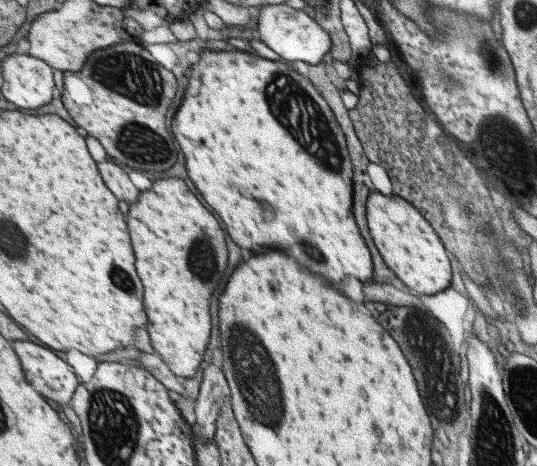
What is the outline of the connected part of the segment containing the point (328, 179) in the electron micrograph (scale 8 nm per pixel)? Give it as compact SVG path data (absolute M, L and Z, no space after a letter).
M206 50L200 55L198 63L192 69L190 81L188 81L188 89L186 89L186 99L180 107L180 111L176 113L174 121L172 121L172 131L176 133L176 139L180 141L184 155L188 157L188 175L190 179L196 183L198 191L202 193L204 201L208 201L208 205L214 209L214 213L218 213L218 217L222 217L228 235L244 249L252 249L258 253L264 253L268 249L278 249L278 251L286 251L290 257L298 259L302 265L308 265L308 269L312 269L312 273L324 277L326 281L340 281L344 277L354 277L358 281L370 279L372 277L372 263L370 263L370 253L364 245L364 239L360 237L354 217L352 217L352 205L350 205L350 197L352 197L352 171L350 171L350 163L348 163L348 155L346 155L346 143L344 143L344 135L338 129L330 109L326 107L324 99L320 93L316 93L316 89L312 83L308 83L308 77L298 75L297 71L290 69L289 63L280 63L270 59L262 59L258 54L248 53L241 50L236 51L214 51Z

